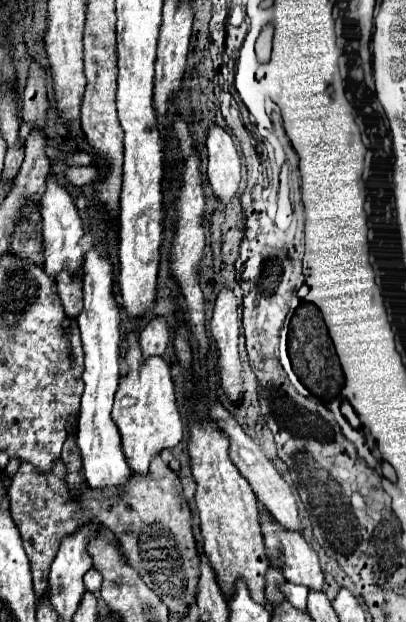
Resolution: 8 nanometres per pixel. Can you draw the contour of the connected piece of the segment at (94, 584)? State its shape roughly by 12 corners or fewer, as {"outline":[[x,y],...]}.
{"outline":[[94,568],[84,576],[86,590],[98,594],[102,576]]}

